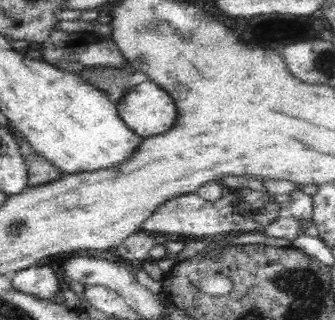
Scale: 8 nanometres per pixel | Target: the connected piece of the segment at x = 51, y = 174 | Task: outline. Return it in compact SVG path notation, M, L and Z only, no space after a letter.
M16 137L19 142L20 153L24 156L25 167L28 170L27 187L39 187L54 183L58 179L62 179L67 173L44 159L33 147L23 140Z

